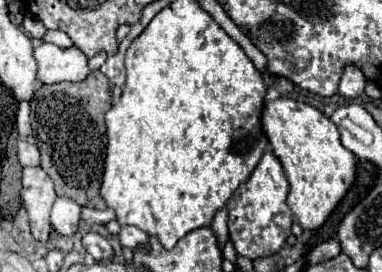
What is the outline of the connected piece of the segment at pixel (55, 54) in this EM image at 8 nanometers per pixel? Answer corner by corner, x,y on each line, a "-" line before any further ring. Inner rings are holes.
40,43
34,49
38,61
38,79
44,85
60,81
84,81
90,73
88,59
78,47
60,49
52,43

